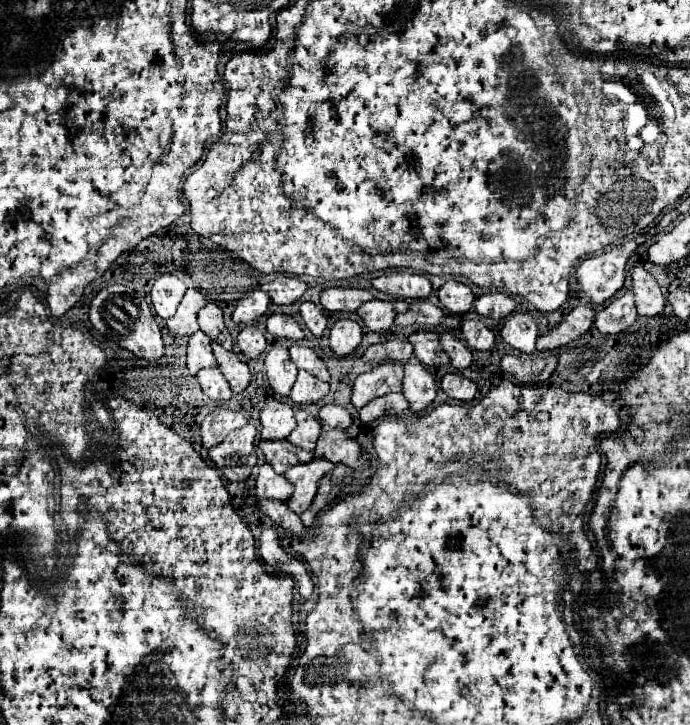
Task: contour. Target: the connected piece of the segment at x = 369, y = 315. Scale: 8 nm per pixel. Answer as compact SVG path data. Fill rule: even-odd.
M370 300L364 306L360 306L356 312L372 332L382 332L388 330L394 324L394 318L400 312L406 312L408 304L404 300L392 300L392 302L382 302L382 300Z

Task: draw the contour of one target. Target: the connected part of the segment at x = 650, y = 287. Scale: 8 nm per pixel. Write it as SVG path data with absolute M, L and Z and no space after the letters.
M634 266L630 270L632 276L632 292L634 302L640 316L656 316L666 306L666 298L652 274L648 274L642 266Z

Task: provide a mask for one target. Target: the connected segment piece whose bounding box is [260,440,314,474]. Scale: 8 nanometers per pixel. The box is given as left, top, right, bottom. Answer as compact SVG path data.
M274 440L274 442L260 442L260 450L264 452L266 462L278 472L284 474L288 468L296 464L306 464L314 456L312 452L300 450L292 446L288 440Z

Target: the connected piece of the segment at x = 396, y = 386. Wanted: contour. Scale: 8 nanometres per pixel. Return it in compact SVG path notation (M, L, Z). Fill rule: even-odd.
M384 364L374 370L360 374L352 388L352 404L354 408L366 406L370 400L380 398L390 392L402 392L404 370L400 364Z

